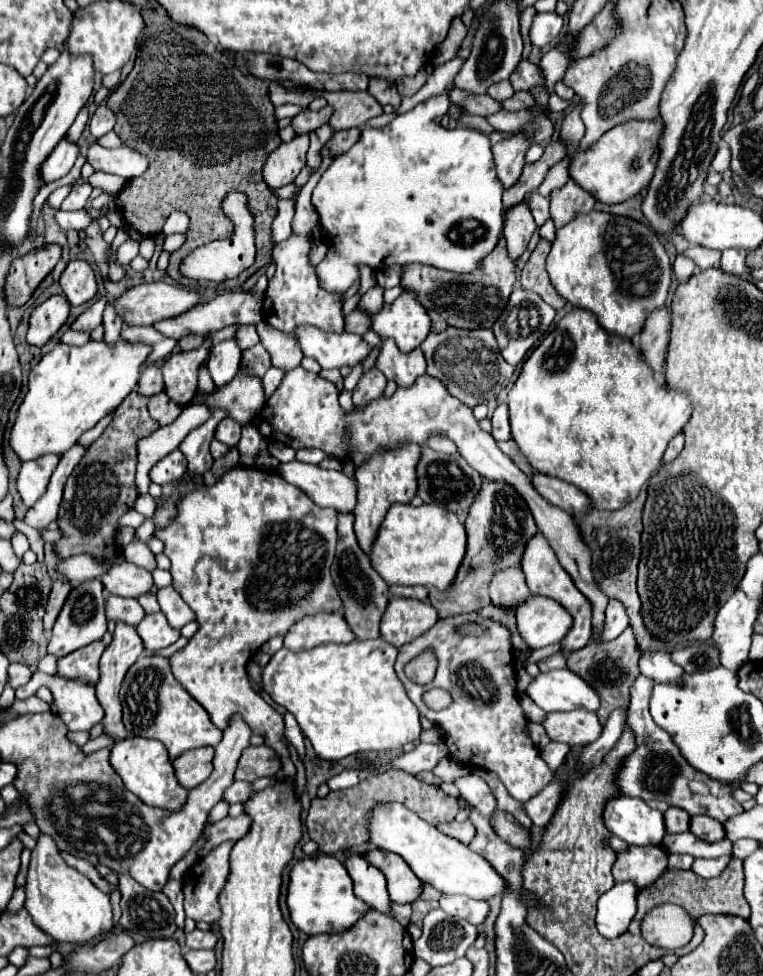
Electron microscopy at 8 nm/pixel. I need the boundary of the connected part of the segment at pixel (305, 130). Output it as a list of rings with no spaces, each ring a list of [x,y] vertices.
[[[326,106],[318,112],[312,112],[312,110],[302,110],[294,120],[292,120],[292,128],[296,130],[296,134],[310,134],[314,132],[316,128],[320,128],[322,124],[326,124],[332,116],[332,108]]]

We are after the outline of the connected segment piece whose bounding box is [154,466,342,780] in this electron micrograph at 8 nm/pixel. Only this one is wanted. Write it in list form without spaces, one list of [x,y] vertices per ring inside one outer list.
[[[236,466],[232,470],[228,470],[226,474],[222,474],[218,478],[218,482],[214,486],[202,486],[202,488],[196,488],[188,494],[182,496],[182,500],[178,502],[178,508],[176,508],[176,516],[174,520],[166,526],[166,528],[158,528],[154,530],[154,538],[160,538],[164,542],[164,554],[170,558],[172,562],[172,568],[170,568],[170,574],[172,574],[172,586],[174,590],[182,596],[182,600],[196,612],[196,622],[200,624],[200,630],[190,638],[190,642],[174,652],[170,656],[170,668],[172,668],[172,674],[174,678],[178,678],[180,686],[194,698],[198,700],[198,704],[204,706],[204,710],[208,712],[212,724],[220,730],[226,730],[230,720],[234,716],[240,716],[252,730],[252,734],[262,734],[266,736],[268,740],[268,746],[274,748],[278,754],[282,754],[282,770],[281,777],[286,780],[295,780],[296,768],[290,760],[290,756],[286,756],[288,752],[288,742],[284,738],[284,720],[280,716],[280,712],[276,708],[272,708],[262,696],[258,696],[250,682],[248,682],[248,676],[246,676],[246,664],[248,660],[252,658],[252,654],[264,644],[268,642],[270,638],[274,636],[284,636],[288,632],[288,628],[300,620],[302,616],[306,614],[314,614],[314,612],[334,612],[334,610],[340,610],[340,602],[338,602],[338,592],[334,590],[334,582],[330,578],[330,566],[332,566],[332,560],[334,560],[334,550],[336,550],[336,524],[338,524],[338,518],[336,518],[336,510],[334,508],[320,508],[316,506],[314,502],[310,502],[310,498],[306,498],[306,494],[302,494],[302,490],[298,490],[296,486],[290,486],[278,472],[266,472],[262,468],[246,468],[246,466]]]

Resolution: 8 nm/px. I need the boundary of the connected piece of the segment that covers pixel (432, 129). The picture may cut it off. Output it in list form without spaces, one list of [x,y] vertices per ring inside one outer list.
[[[452,84],[446,86],[446,90],[438,96],[432,96],[424,102],[414,106],[412,110],[408,110],[406,114],[396,116],[388,126],[384,128],[370,128],[364,126],[362,128],[362,136],[360,140],[342,156],[334,158],[332,164],[328,166],[328,170],[322,174],[320,182],[316,184],[312,193],[312,204],[320,216],[320,224],[322,228],[330,234],[334,246],[330,246],[330,252],[326,254],[326,258],[322,260],[322,264],[316,266],[316,274],[320,278],[322,288],[326,288],[328,292],[346,292],[354,282],[358,282],[358,264],[366,264],[374,270],[380,270],[384,266],[390,264],[426,264],[426,266],[434,266],[440,270],[448,270],[448,272],[458,272],[458,274],[472,274],[476,270],[482,268],[482,260],[496,248],[500,236],[502,236],[502,184],[496,178],[496,170],[494,170],[494,162],[492,162],[492,152],[490,152],[490,138],[478,130],[470,130],[470,128],[442,128],[440,124],[434,122],[435,117],[440,117],[448,111],[450,105],[449,94],[452,92]]]

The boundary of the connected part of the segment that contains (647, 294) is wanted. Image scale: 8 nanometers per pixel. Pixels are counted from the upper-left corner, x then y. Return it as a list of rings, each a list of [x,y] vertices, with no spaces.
[[[592,210],[590,214],[578,214],[572,222],[556,230],[556,240],[546,260],[546,270],[550,274],[552,286],[558,290],[562,298],[566,298],[572,306],[592,312],[598,318],[598,324],[614,336],[630,338],[642,332],[648,314],[662,308],[668,298],[670,288],[670,262],[664,250],[662,238],[658,238],[650,226],[642,222],[634,222],[630,218],[612,216],[606,212]]]

